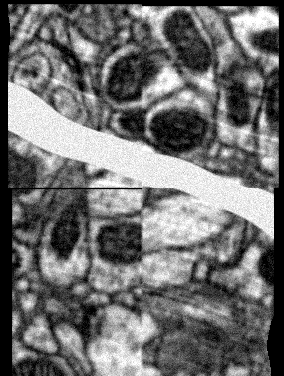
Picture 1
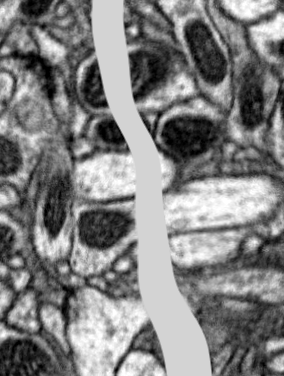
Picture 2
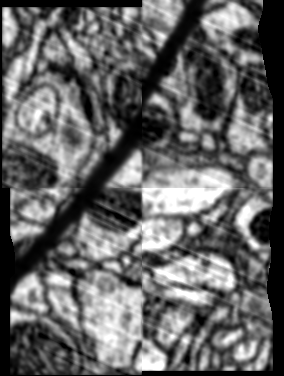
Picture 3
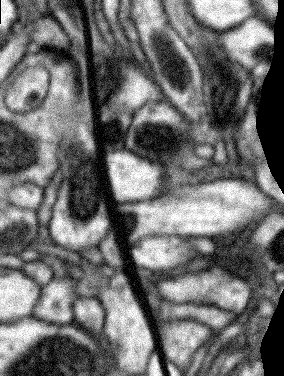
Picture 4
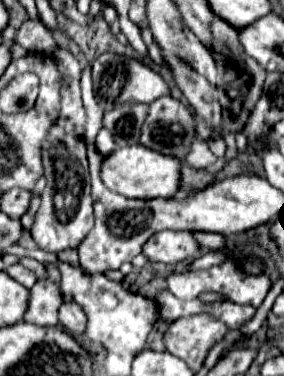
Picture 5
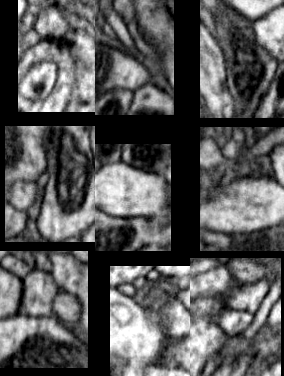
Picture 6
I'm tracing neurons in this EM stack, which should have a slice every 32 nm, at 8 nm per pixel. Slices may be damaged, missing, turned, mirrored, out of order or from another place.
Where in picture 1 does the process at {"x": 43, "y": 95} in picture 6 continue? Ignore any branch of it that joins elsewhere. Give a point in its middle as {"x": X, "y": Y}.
{"x": 30, "y": 77}

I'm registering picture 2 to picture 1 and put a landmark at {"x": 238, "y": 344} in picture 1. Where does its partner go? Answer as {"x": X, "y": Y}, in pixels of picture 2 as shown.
{"x": 282, "y": 314}

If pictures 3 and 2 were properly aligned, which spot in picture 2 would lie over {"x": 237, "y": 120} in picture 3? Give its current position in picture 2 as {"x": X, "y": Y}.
{"x": 273, "y": 126}

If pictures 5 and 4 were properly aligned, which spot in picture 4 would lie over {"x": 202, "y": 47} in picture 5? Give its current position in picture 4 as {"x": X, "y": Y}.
{"x": 187, "y": 51}

